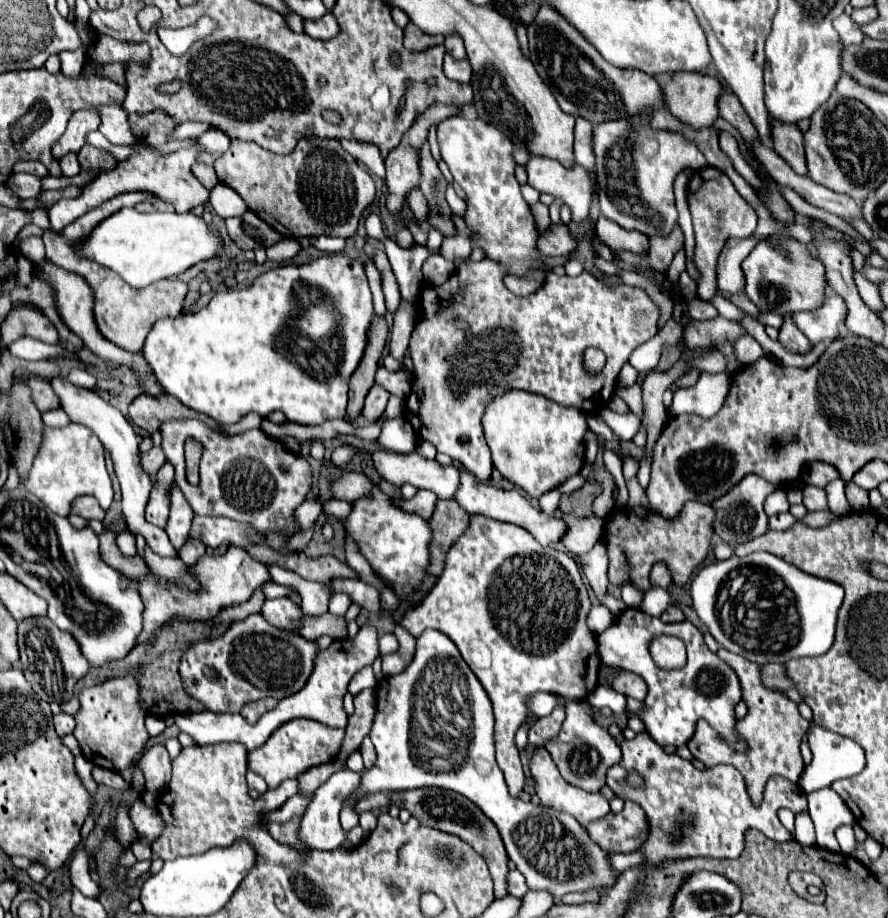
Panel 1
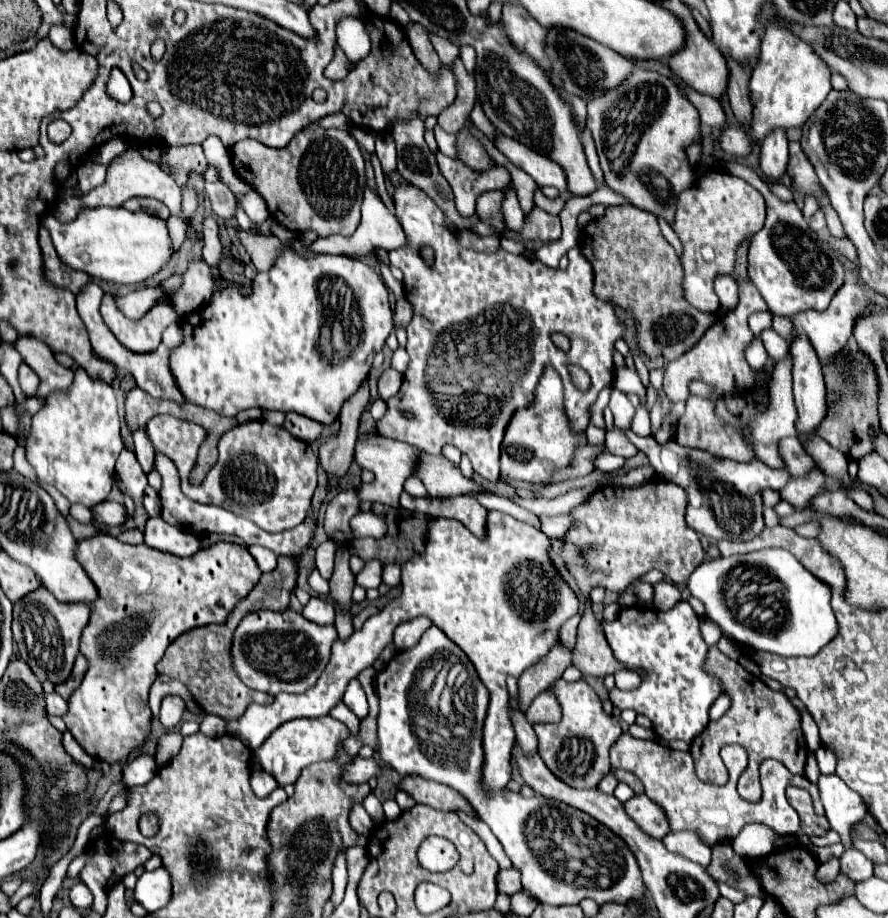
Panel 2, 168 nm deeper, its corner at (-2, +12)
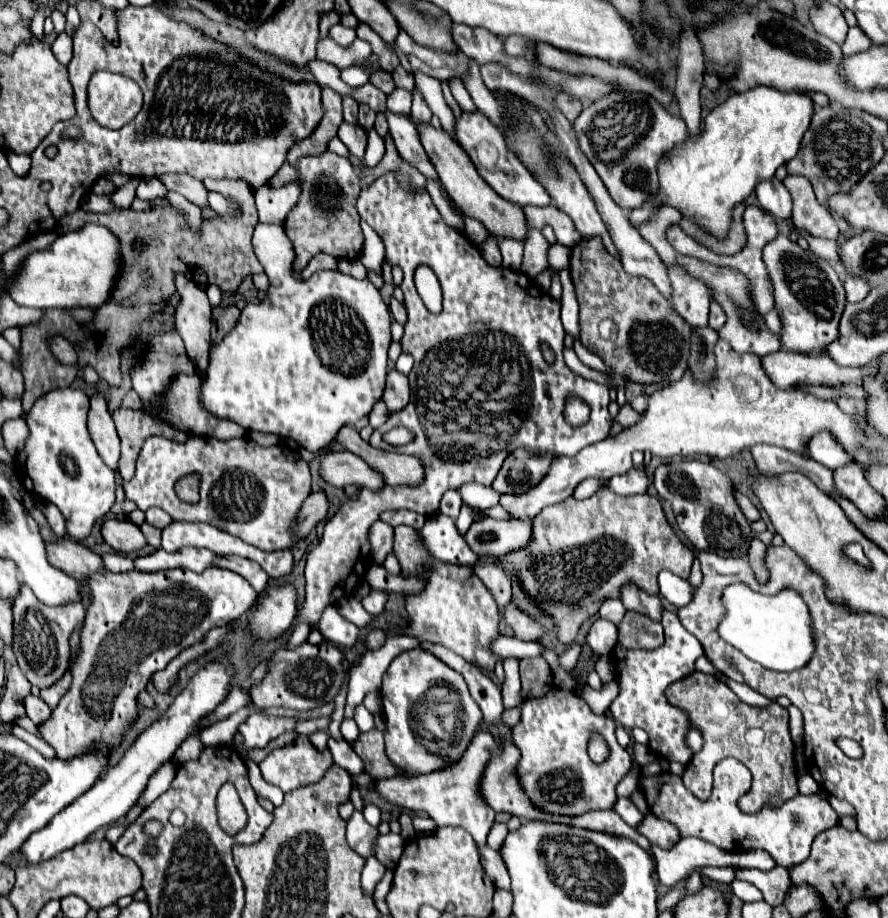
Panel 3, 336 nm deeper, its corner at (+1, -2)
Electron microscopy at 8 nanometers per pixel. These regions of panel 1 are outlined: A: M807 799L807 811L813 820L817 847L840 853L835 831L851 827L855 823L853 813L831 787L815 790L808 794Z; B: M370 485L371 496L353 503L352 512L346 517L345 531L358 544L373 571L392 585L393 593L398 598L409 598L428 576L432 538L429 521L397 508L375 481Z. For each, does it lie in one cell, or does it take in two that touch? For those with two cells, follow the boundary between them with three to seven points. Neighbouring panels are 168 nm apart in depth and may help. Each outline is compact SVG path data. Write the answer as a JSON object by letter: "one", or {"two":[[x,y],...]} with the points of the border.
{"A":"one","B":"one"}

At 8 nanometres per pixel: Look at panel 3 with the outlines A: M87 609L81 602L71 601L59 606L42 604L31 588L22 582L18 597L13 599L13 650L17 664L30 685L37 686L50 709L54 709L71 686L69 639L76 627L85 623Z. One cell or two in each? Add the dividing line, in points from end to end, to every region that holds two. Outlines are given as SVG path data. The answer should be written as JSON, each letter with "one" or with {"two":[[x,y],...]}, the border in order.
{"A":{"two":[[69,670],[54,683],[41,689]]}}

